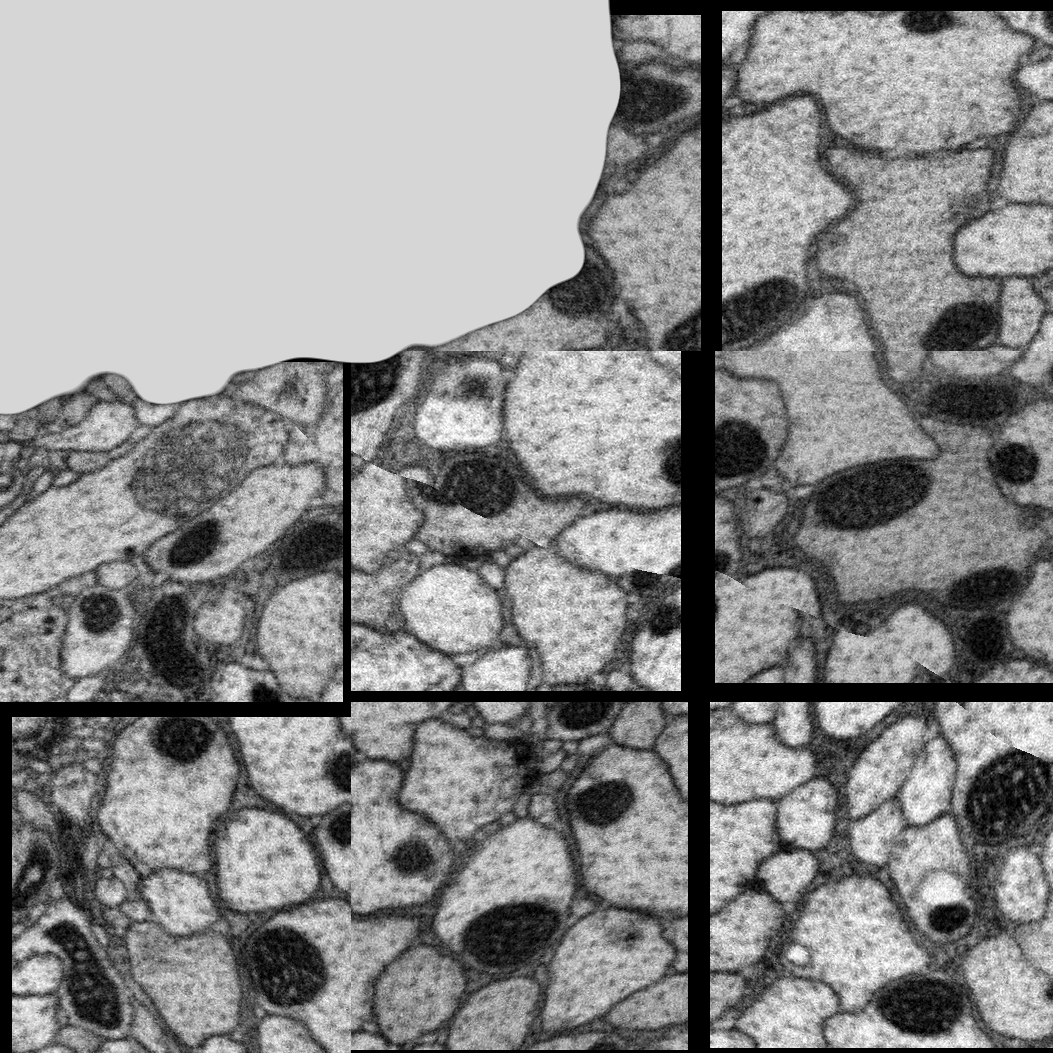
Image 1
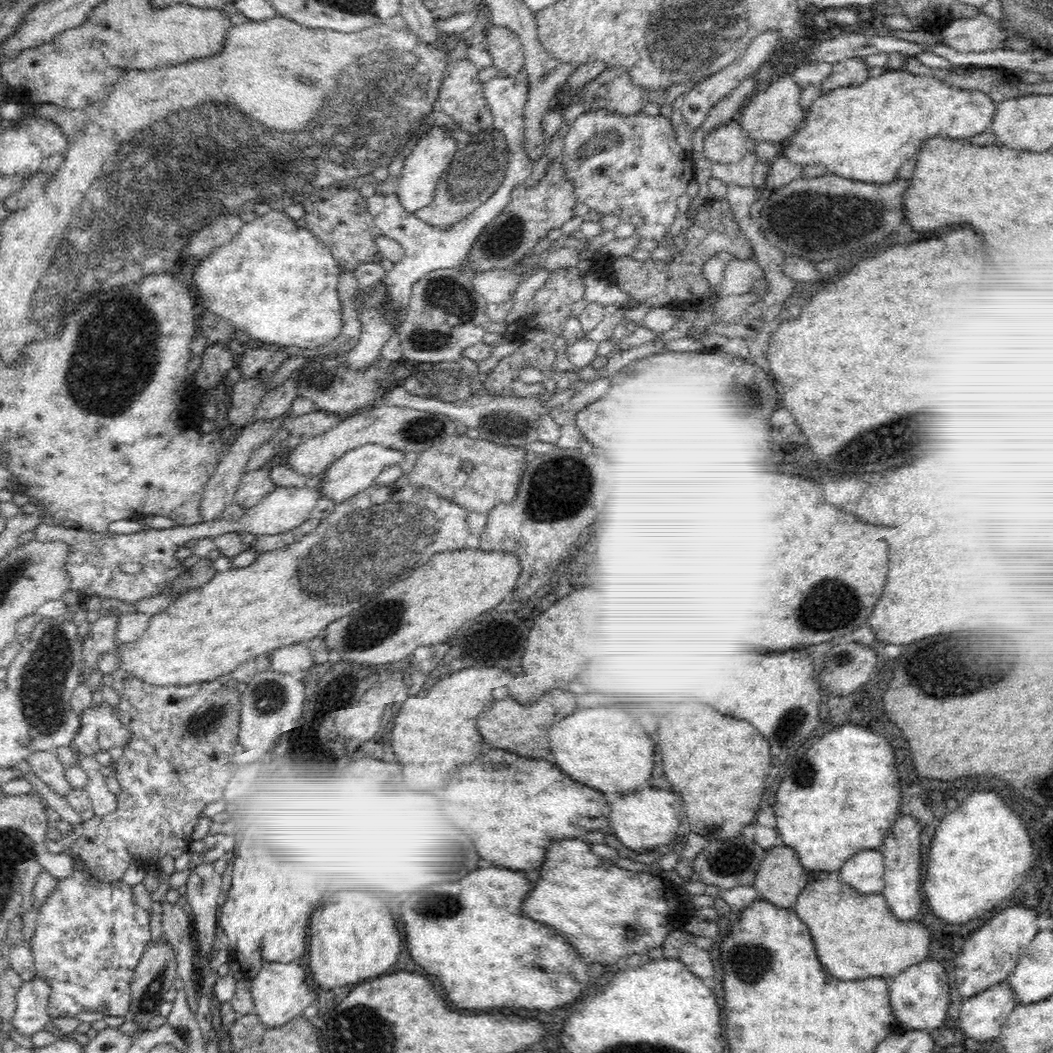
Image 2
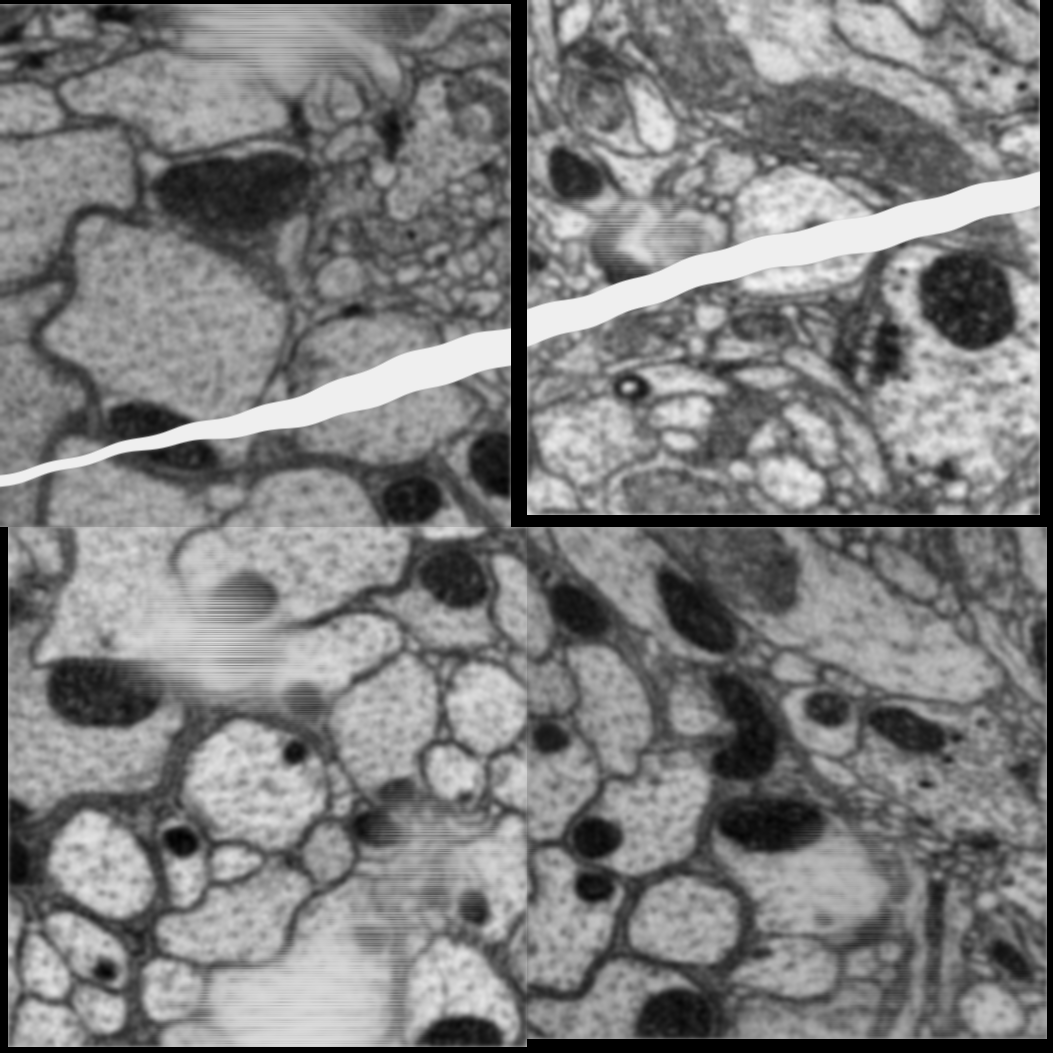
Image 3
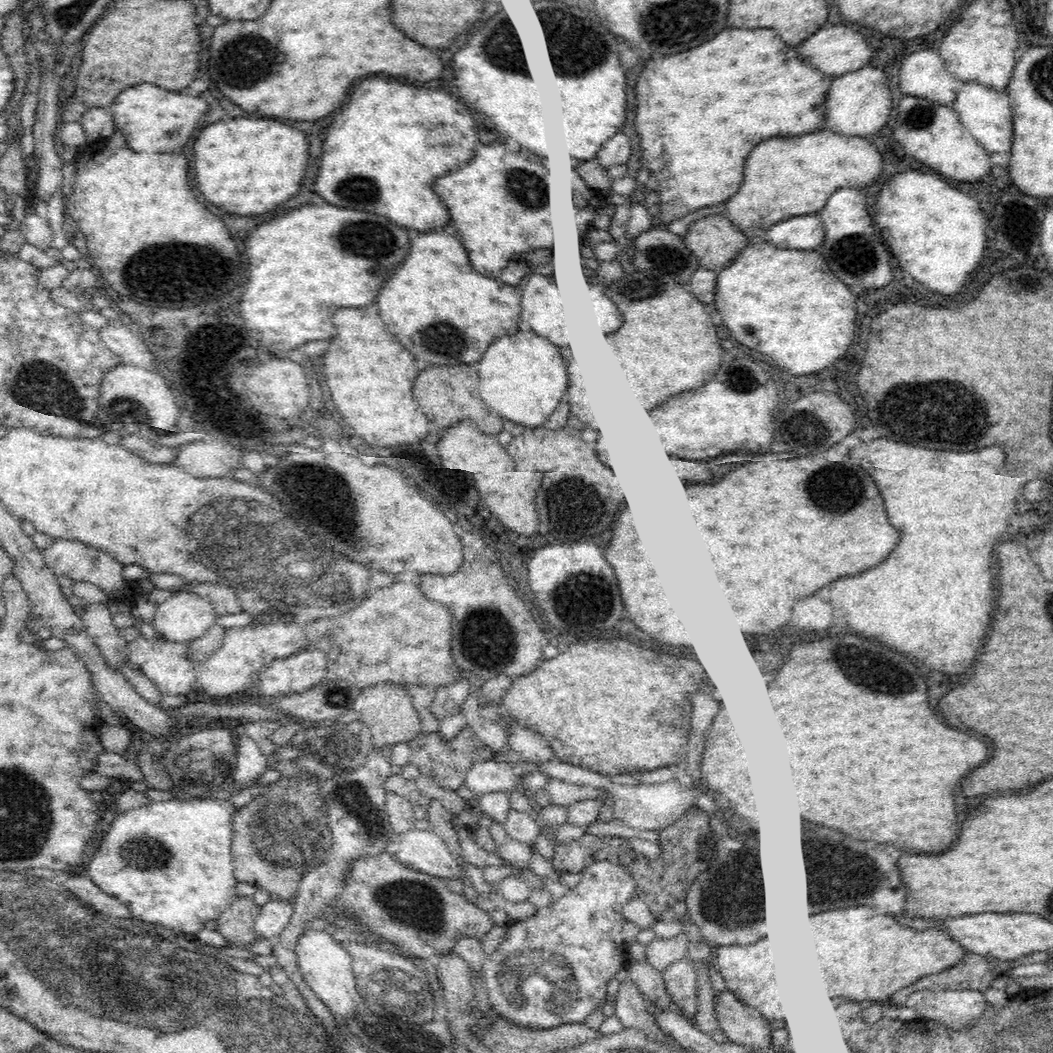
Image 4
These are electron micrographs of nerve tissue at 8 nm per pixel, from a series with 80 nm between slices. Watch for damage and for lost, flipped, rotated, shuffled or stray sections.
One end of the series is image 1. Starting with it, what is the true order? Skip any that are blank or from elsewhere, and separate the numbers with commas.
1, 2, 3, 4

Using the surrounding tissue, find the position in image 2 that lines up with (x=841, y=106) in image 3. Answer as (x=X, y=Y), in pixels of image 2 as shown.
(x=229, y=127)

